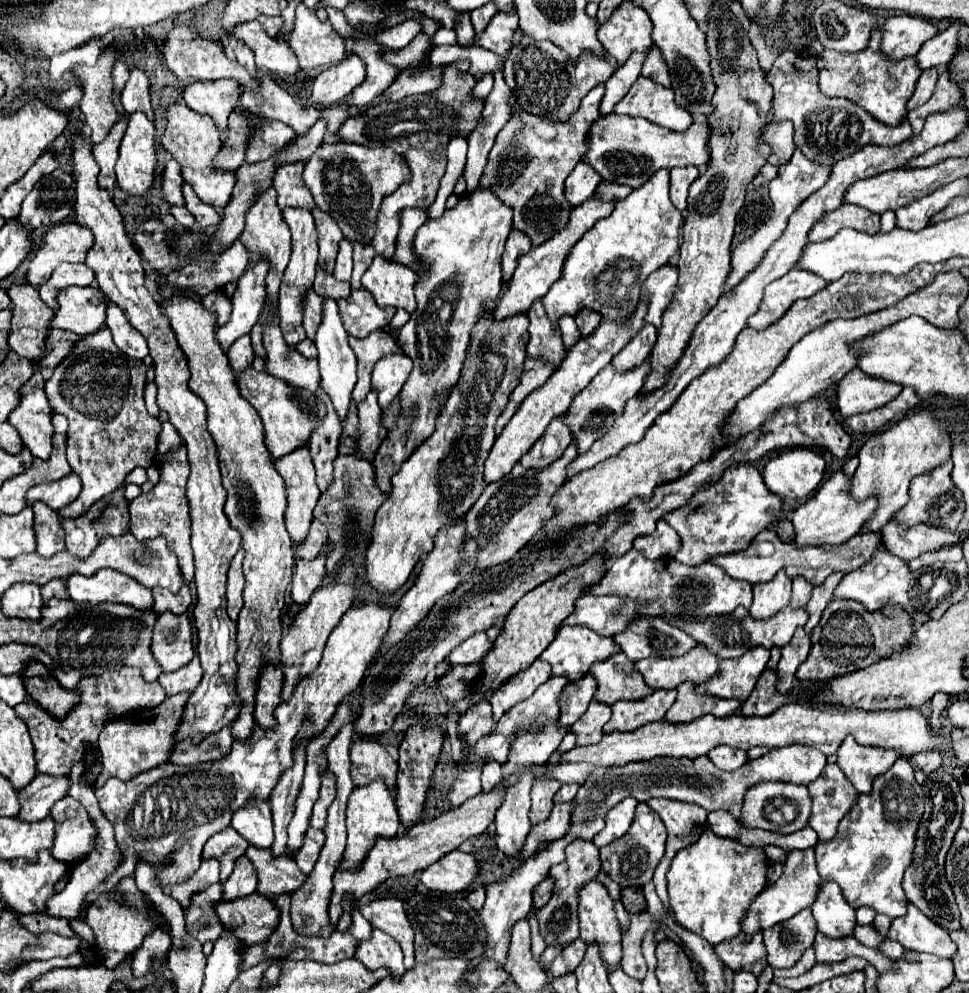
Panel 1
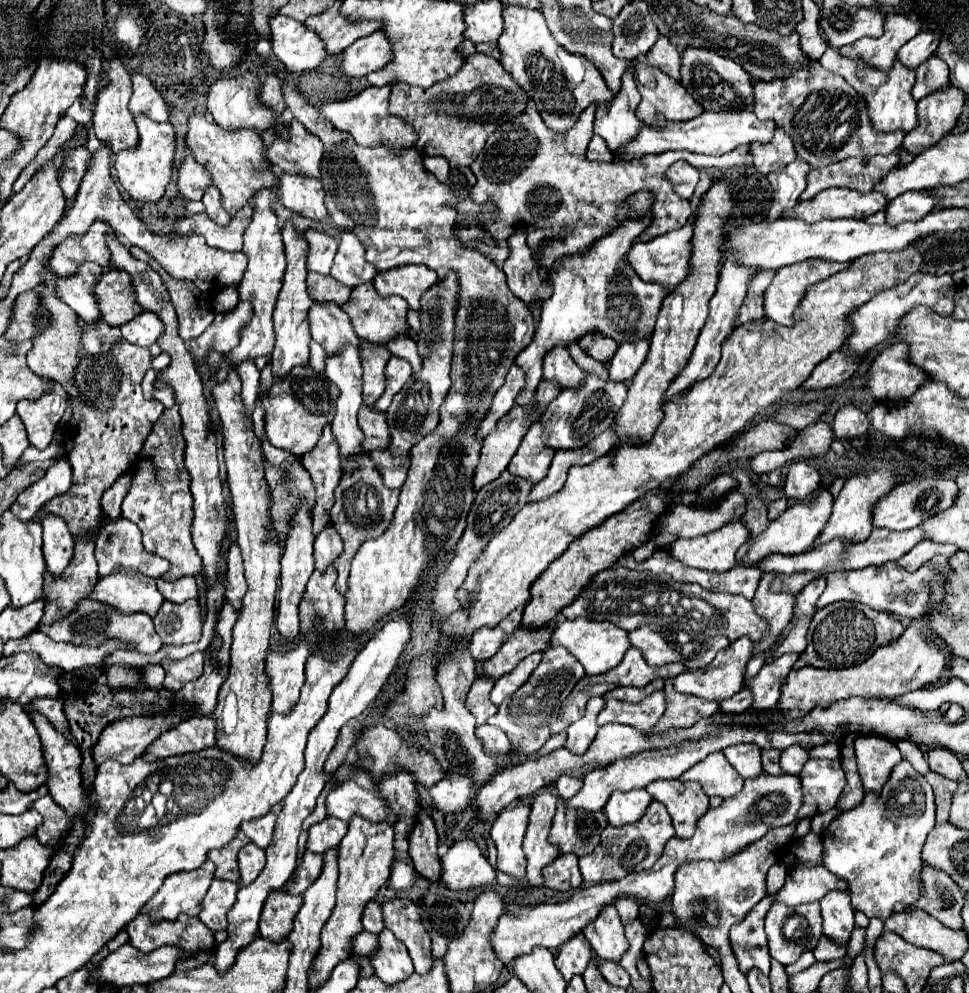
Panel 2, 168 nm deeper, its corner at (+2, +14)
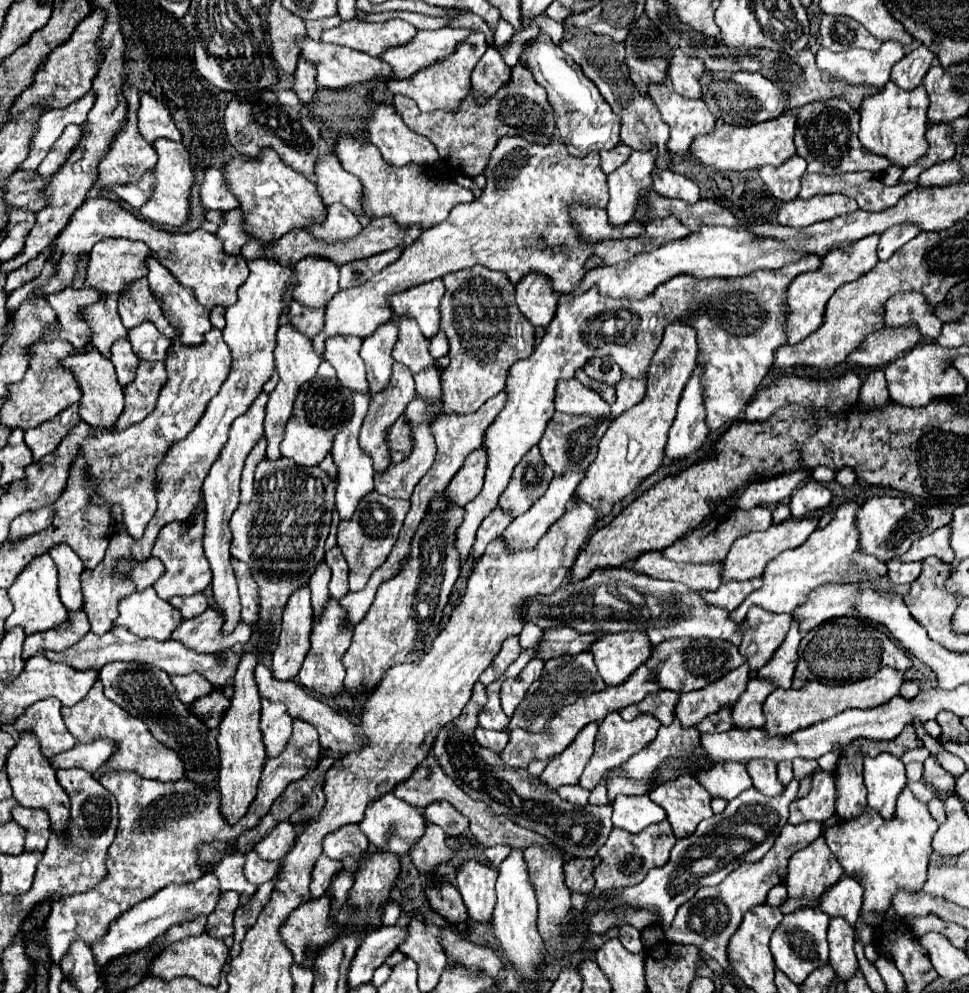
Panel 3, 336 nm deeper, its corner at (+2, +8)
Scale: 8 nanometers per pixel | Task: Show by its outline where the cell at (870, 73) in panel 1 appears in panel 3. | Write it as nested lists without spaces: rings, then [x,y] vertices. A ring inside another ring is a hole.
[[[888,82],[878,94],[866,96],[862,100],[862,112],[860,112],[860,142],[866,150],[874,154],[882,154],[890,158],[890,162],[906,168],[924,150],[928,150],[926,142],[926,108],[928,108],[928,96],[922,86],[916,86],[914,90],[902,90],[900,86]]]

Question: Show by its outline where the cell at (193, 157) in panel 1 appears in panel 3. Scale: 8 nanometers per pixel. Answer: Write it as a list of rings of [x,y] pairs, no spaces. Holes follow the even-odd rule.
[[[270,148],[260,150],[256,158],[230,158],[222,166],[222,174],[226,186],[232,194],[236,194],[236,200],[240,202],[240,210],[244,214],[242,226],[252,234],[258,234],[258,238],[264,238],[264,242],[280,238],[280,234],[286,234],[292,228],[306,228],[314,220],[324,220],[326,206],[320,202],[314,182],[286,166]]]

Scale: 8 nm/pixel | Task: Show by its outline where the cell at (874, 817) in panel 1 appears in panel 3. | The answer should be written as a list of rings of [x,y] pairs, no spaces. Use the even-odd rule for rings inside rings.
[[[908,786],[900,792],[896,800],[894,818],[884,820],[876,810],[868,808],[858,818],[844,820],[838,824],[838,828],[834,824],[824,830],[826,844],[844,868],[844,874],[856,876],[860,886],[864,888],[864,904],[860,916],[872,912],[882,916],[890,908],[892,898],[898,890],[920,890],[926,878],[928,854],[932,850],[930,842],[936,830],[938,822],[928,812],[928,804],[920,802]]]

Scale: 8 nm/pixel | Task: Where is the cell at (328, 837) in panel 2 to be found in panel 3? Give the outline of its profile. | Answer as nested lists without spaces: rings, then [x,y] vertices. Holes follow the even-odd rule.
[[[346,824],[340,830],[328,834],[322,842],[322,854],[334,860],[342,860],[346,854],[360,854],[370,846],[368,838],[356,824]]]

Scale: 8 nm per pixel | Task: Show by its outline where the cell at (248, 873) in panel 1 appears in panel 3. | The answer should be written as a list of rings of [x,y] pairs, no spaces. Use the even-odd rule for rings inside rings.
[[[250,850],[246,854],[246,864],[244,864],[244,876],[248,882],[252,882],[254,886],[260,886],[268,880],[272,880],[276,876],[278,870],[278,862],[268,862],[258,858],[258,854],[254,850]]]

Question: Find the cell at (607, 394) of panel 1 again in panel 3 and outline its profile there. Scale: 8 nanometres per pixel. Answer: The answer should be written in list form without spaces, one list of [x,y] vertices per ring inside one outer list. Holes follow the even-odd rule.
[[[554,412],[554,416],[550,418],[546,432],[540,440],[540,452],[544,456],[544,462],[556,472],[562,474],[564,470],[586,470],[598,452],[598,440],[602,438],[602,434],[608,430],[610,422],[614,420],[614,414],[604,416],[604,418],[594,418],[590,414],[564,414],[564,412]]]

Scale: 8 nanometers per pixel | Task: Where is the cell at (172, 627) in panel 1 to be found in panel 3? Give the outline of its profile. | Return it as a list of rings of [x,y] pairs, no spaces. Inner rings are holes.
[[[208,608],[206,612],[198,614],[196,618],[182,620],[178,628],[172,632],[174,640],[180,640],[184,646],[196,650],[196,652],[218,652],[218,650],[228,650],[236,644],[246,644],[250,640],[250,628],[240,622],[240,626],[230,634],[222,636],[220,626],[222,626],[220,612]]]

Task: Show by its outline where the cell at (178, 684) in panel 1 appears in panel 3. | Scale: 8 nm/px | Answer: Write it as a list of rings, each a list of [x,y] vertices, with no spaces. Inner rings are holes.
[[[190,672],[190,674],[182,674],[182,676],[174,674],[174,676],[170,676],[170,680],[172,680],[172,686],[176,688],[178,700],[182,700],[186,706],[190,706],[196,698],[212,692],[212,684],[198,672]]]

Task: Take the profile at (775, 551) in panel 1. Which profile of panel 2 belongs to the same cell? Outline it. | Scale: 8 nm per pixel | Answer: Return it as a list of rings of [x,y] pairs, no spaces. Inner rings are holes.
[[[874,528],[870,538],[862,544],[844,544],[842,540],[832,540],[816,550],[808,550],[796,556],[782,556],[782,554],[772,554],[768,556],[760,568],[768,570],[768,572],[780,572],[780,574],[794,574],[800,570],[810,570],[810,572],[818,572],[818,574],[828,574],[834,570],[854,570],[854,568],[866,568],[866,566],[878,566],[890,560],[900,560],[908,550],[912,550],[920,540],[926,540],[928,536],[924,536],[922,528],[912,528],[912,530],[904,530],[904,532],[892,532],[886,528]]]

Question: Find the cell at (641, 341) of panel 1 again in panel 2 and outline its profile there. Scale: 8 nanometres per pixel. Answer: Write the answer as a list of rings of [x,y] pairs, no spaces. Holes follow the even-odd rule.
[[[636,340],[634,344],[628,344],[628,342],[620,344],[618,352],[610,360],[612,382],[628,382],[630,378],[634,378],[636,370],[640,370],[640,366],[646,360],[648,344],[650,344],[648,340]]]

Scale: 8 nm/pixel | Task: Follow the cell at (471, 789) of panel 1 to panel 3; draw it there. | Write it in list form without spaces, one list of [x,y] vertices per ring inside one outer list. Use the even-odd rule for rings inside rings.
[[[432,802],[424,808],[424,816],[438,824],[448,836],[460,836],[468,830],[468,818],[464,818],[456,808],[448,802]]]

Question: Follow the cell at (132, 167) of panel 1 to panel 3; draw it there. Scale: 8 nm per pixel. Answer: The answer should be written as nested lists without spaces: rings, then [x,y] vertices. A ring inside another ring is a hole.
[[[156,138],[154,150],[158,154],[158,162],[150,172],[156,178],[156,184],[152,186],[152,196],[148,198],[148,202],[142,208],[138,208],[138,214],[156,226],[182,226],[190,214],[188,196],[190,196],[190,186],[194,182],[190,156],[182,142],[174,142],[168,138]]]

